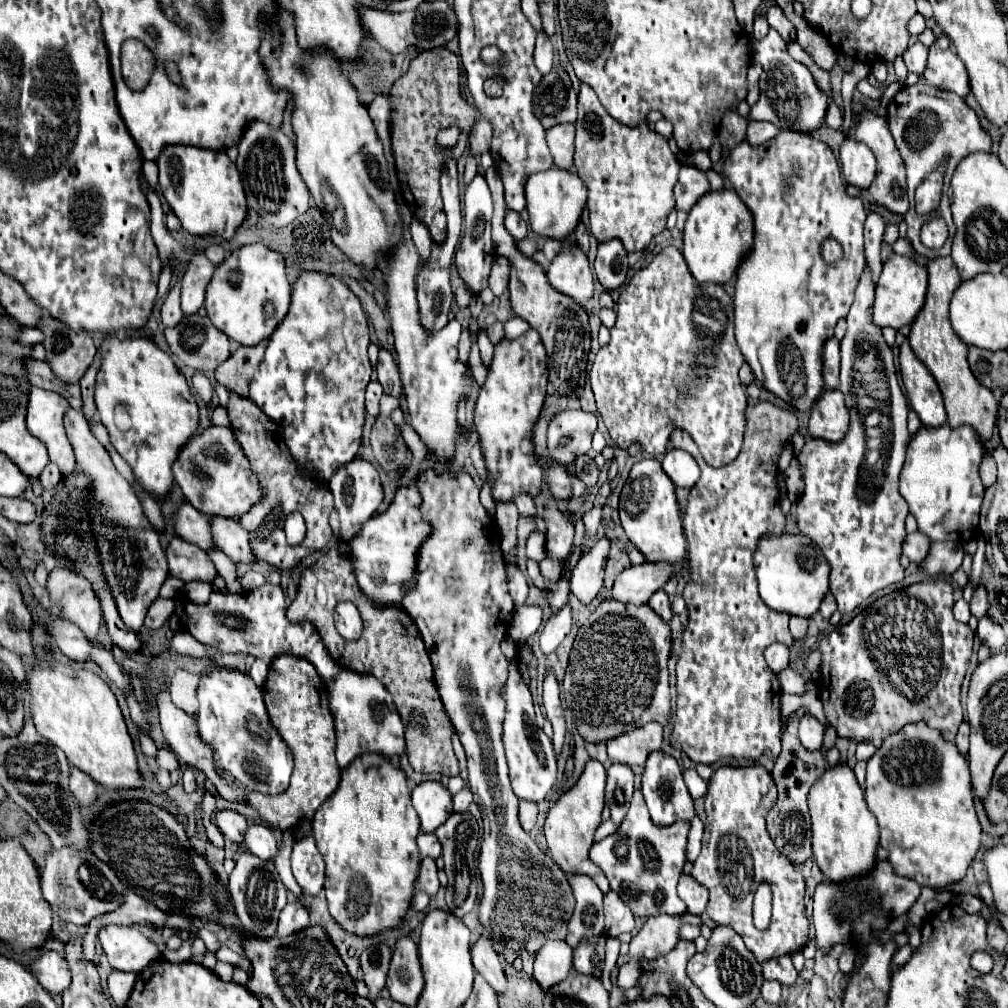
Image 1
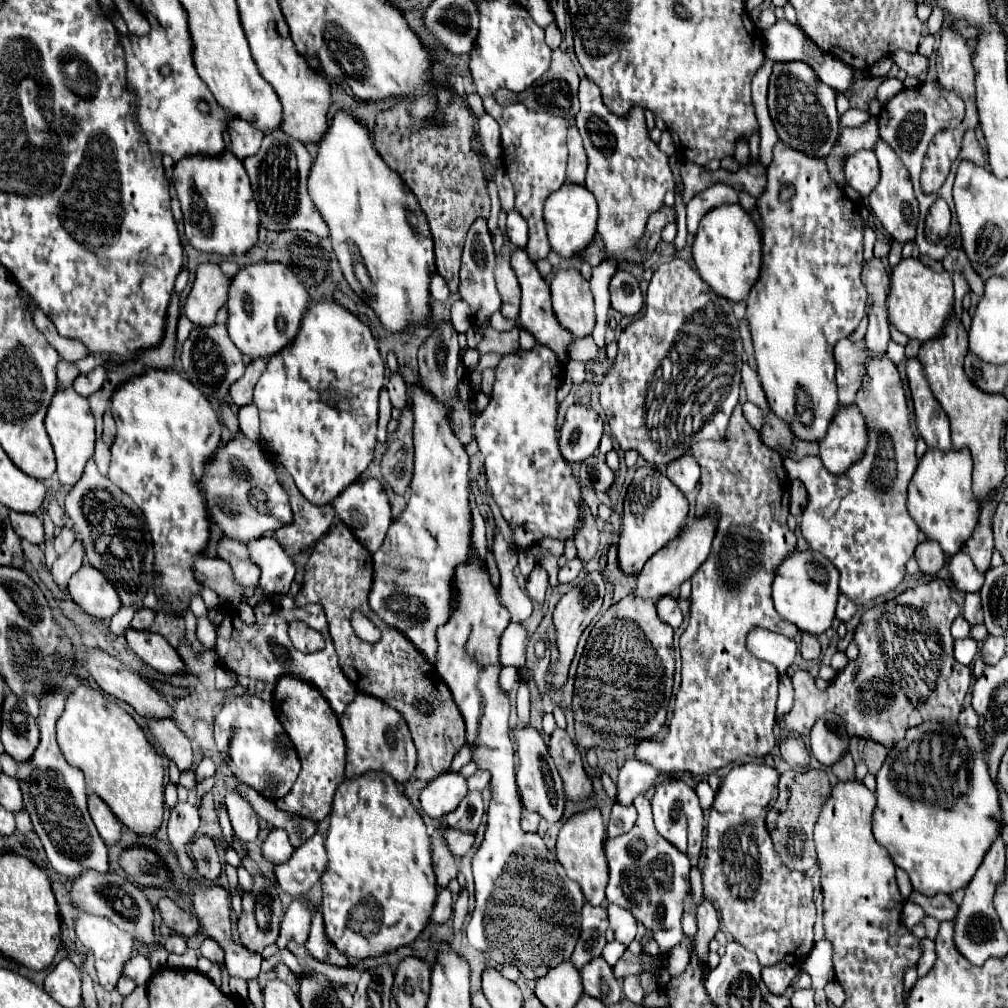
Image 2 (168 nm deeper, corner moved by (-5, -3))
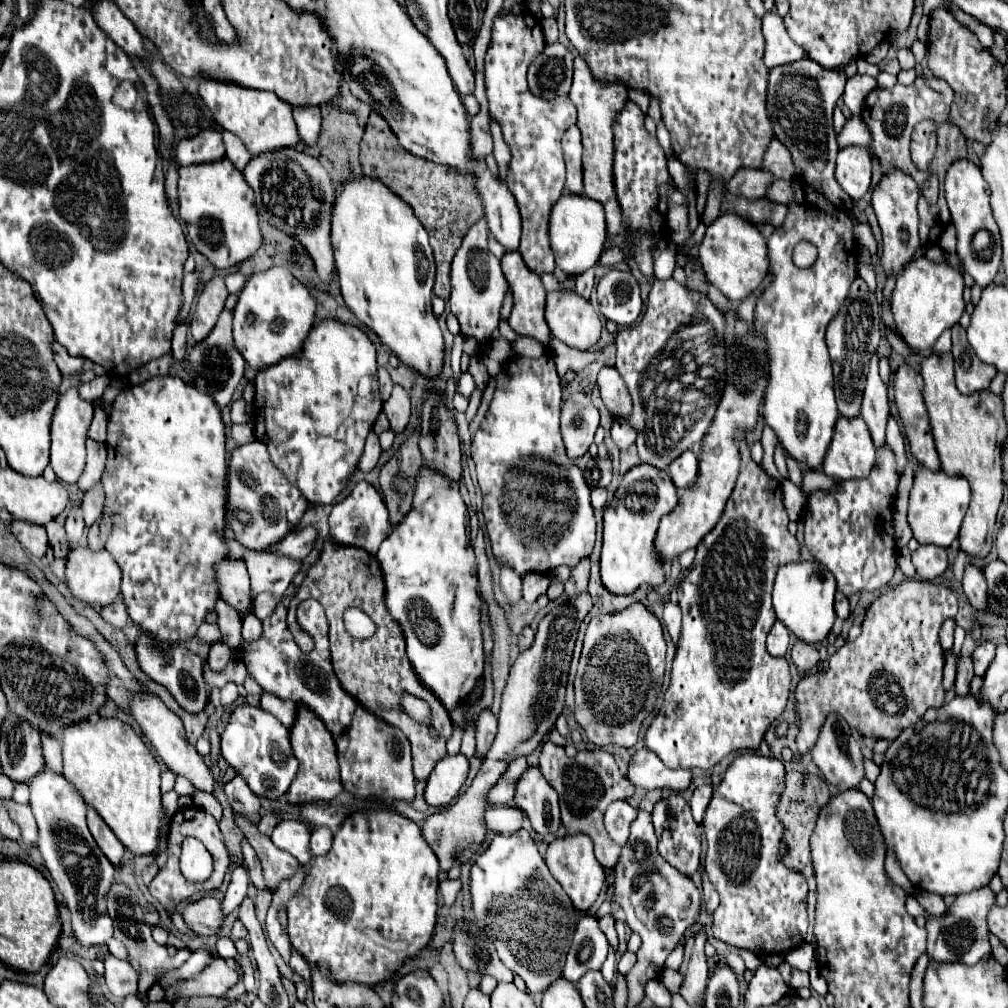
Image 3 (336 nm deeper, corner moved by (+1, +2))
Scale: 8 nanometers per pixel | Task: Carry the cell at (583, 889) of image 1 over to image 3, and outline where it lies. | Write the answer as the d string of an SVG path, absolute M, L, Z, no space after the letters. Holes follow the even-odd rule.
M583 914L579 918L571 950L563 968L563 976L571 982L577 982L587 970L599 970L607 958L609 942L597 926L597 918Z

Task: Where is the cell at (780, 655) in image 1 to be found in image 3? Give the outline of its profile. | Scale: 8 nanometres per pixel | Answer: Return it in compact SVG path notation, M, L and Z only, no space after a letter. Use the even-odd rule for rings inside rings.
M777 620L767 636L767 652L771 656L785 656L789 648L789 630Z

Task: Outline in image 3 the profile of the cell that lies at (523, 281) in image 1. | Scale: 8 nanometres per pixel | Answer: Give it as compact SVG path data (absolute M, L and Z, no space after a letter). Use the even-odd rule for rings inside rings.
M505 252L505 256L501 258L501 268L503 268L503 274L513 290L513 310L511 310L511 316L509 316L509 326L521 334L521 336L535 336L539 342L551 342L551 330L545 322L545 288L541 284L541 278L539 274L533 274L531 270L525 270L525 262L521 262L521 254L515 252Z

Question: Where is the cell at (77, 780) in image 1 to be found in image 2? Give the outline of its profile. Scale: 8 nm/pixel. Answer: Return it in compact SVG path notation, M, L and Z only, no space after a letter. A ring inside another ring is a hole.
M89 795L89 813L105 845L115 845L121 839L121 823L97 795Z

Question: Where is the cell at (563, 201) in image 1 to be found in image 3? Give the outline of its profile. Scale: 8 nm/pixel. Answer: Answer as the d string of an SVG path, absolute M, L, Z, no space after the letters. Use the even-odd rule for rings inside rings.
M561 194L549 214L549 240L555 254L555 264L565 274L581 274L587 268L593 268L603 252L605 238L607 230L601 204L593 202L591 198L585 198L583 194Z

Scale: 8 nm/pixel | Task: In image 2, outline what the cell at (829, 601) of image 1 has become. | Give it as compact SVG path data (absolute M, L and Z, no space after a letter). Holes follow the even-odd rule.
M839 595L839 603L837 603L837 619L849 621L849 619L855 615L855 611L857 611L857 605L855 605L849 597Z

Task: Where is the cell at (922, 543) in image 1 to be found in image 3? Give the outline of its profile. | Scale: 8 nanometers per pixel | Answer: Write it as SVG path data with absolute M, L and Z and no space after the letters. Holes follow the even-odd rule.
M919 546L913 552L913 566L923 580L933 580L941 576L947 568L947 552L941 546Z

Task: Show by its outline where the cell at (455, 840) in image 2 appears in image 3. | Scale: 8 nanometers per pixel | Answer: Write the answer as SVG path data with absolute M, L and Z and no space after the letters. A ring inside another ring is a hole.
M489 808L485 812L485 826L493 832L503 832L503 834L511 834L517 832L523 826L525 814L519 808Z

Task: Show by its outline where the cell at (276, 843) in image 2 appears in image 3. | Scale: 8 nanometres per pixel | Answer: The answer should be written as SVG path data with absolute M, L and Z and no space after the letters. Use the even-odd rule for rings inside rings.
M281 820L273 834L271 834L271 840L277 848L281 850L287 850L289 854L293 854L299 862L307 864L309 862L309 836L311 836L311 830L299 822L299 820Z

